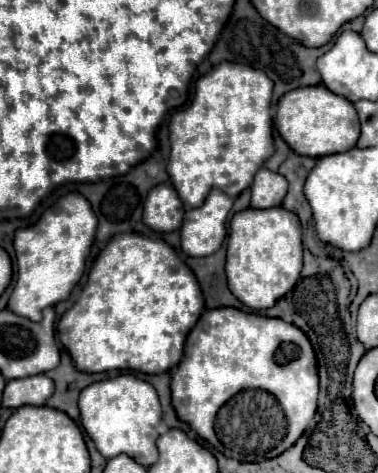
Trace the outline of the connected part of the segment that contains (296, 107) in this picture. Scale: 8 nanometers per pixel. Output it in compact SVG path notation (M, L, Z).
M325 85L299 87L285 93L279 101L275 125L285 143L299 155L323 157L351 149L359 139L359 119L351 101L335 95Z

